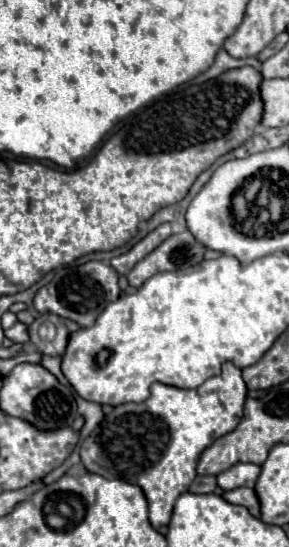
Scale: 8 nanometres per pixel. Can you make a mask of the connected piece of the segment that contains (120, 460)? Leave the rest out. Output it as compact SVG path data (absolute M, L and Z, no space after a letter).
M232 362L222 366L220 376L208 378L202 386L192 390L154 382L148 400L120 404L104 416L104 420L82 442L80 460L88 472L138 484L148 498L150 524L154 528L166 526L176 498L188 492L196 478L200 454L214 440L238 426L244 400L246 384L242 380L242 370Z

